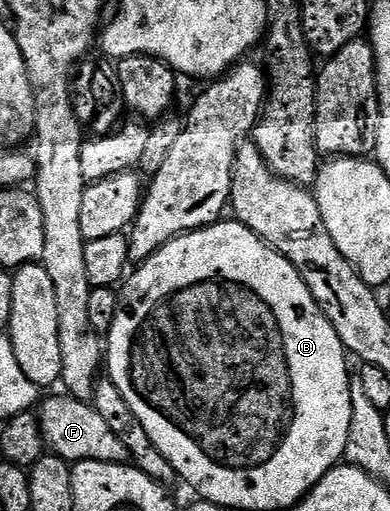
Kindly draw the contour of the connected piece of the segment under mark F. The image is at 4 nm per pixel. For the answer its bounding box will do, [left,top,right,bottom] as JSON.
[39,393,129,465]

